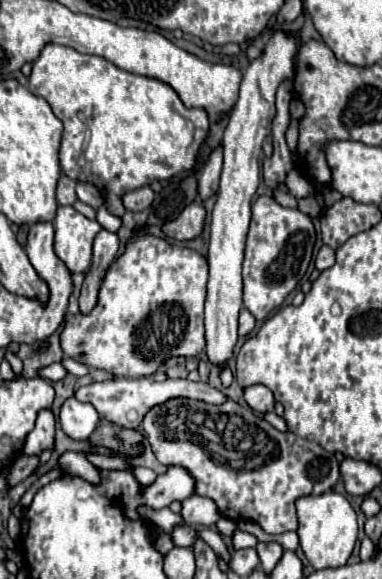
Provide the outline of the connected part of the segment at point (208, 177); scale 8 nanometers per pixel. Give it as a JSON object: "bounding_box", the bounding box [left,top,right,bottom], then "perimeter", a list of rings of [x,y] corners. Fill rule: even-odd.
{"bounding_box":[198,147,222,201],"perimeter":[[[218,147],[210,153],[208,163],[198,173],[198,195],[200,195],[202,201],[210,199],[218,191],[220,173],[222,173],[222,149]]]}

